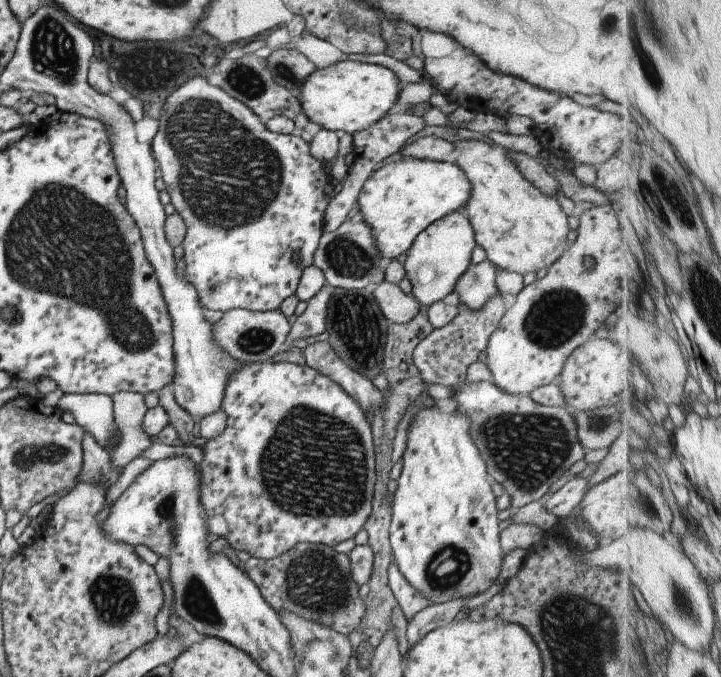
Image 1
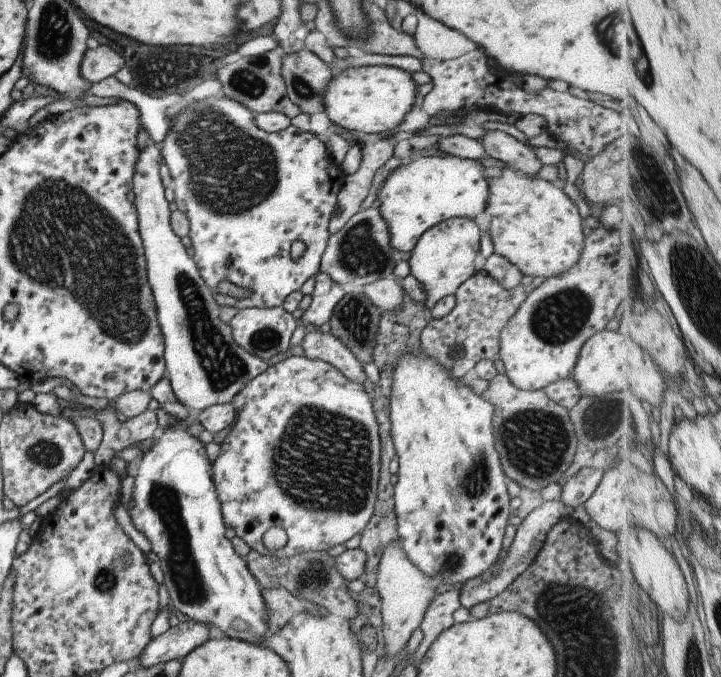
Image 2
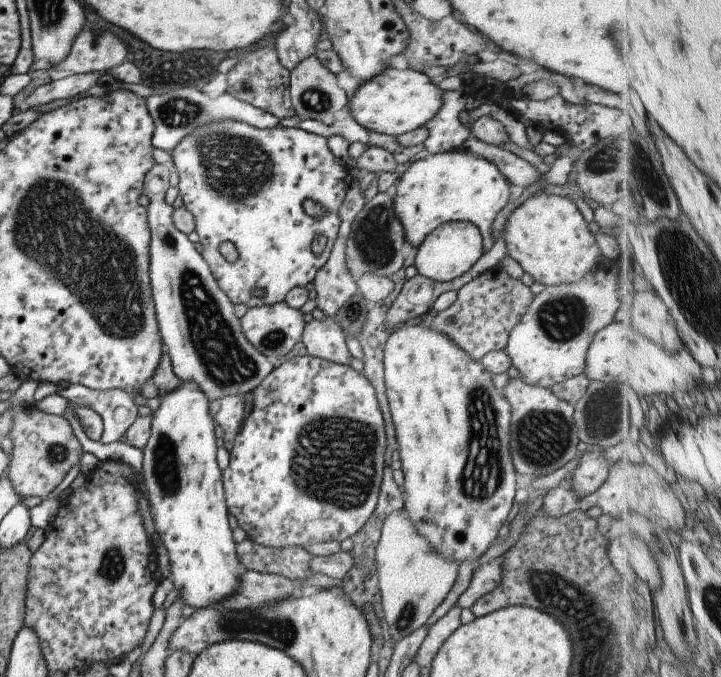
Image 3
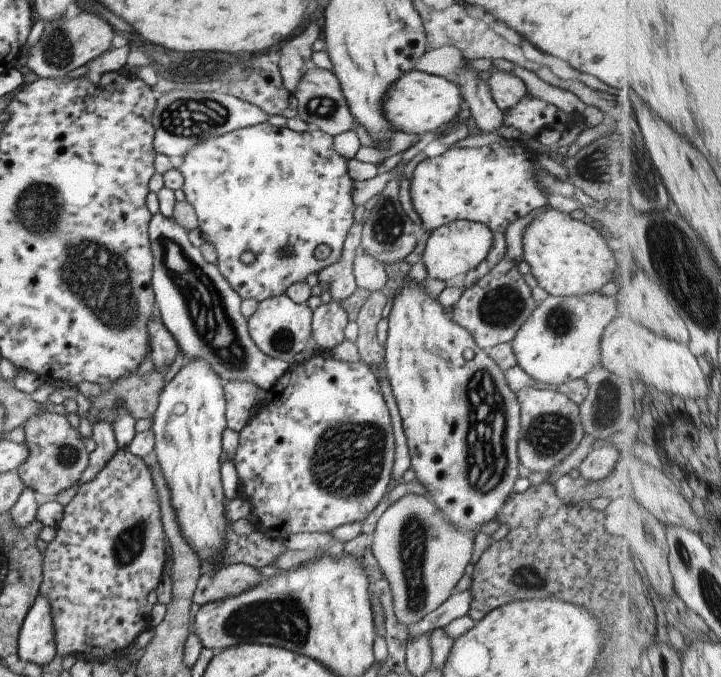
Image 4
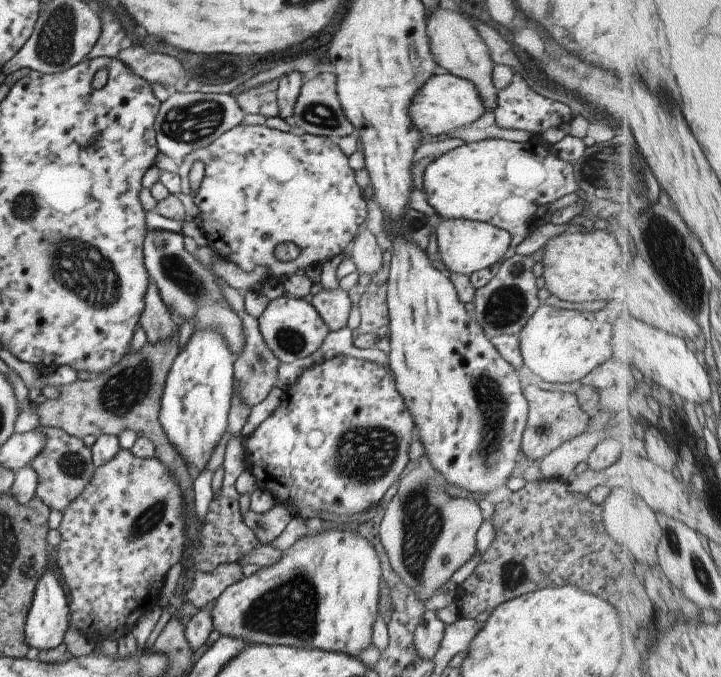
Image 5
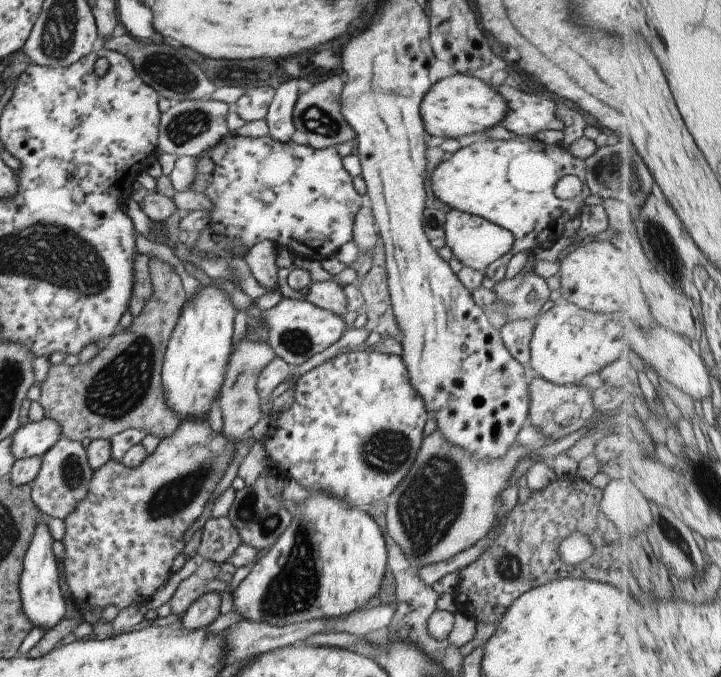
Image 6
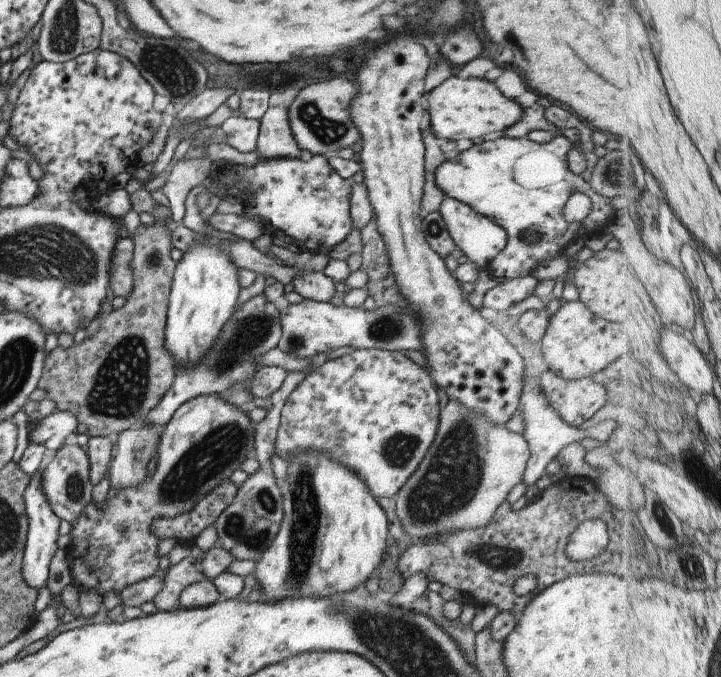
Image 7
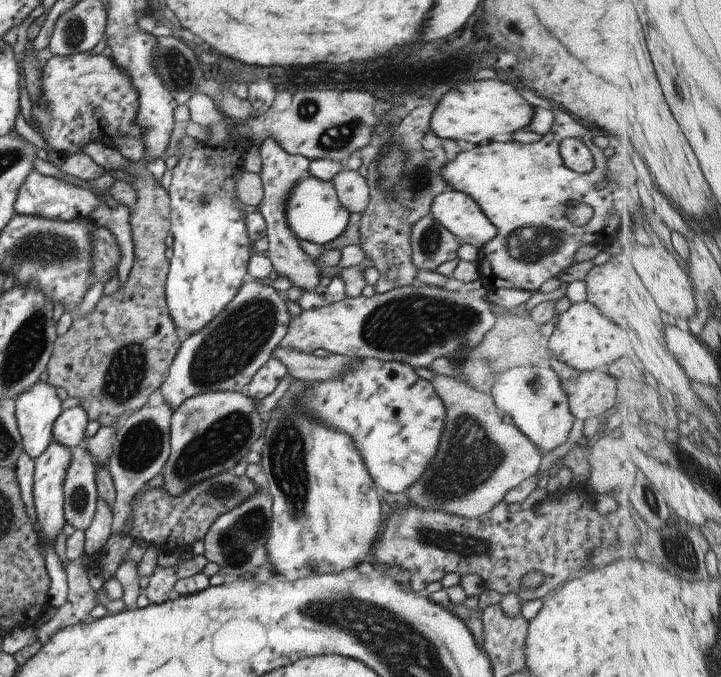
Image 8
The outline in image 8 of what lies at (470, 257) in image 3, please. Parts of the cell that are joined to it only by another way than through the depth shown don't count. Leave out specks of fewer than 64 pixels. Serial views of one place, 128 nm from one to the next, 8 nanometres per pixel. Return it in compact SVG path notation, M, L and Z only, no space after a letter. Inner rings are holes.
M448 187L433 198L429 212L461 245L469 244L478 251L497 234L493 224L469 196Z

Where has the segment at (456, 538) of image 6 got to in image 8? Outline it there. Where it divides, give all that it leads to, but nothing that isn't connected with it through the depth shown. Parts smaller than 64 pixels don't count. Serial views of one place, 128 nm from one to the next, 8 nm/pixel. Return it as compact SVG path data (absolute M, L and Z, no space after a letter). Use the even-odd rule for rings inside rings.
M434 375L429 384L445 409L443 430L435 456L429 460L421 476L404 490L406 506L441 510L451 516L477 520L503 501L508 490L537 472L541 450L531 444L513 423L501 420L488 394L471 390L447 375Z

